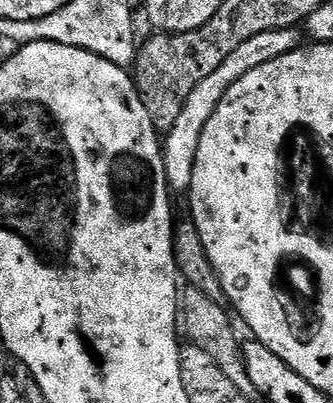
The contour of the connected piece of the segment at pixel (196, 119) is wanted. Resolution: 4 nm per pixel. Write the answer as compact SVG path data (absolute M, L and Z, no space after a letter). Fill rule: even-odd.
M279 28L278 30L266 30L262 34L254 34L254 38L242 42L242 46L238 46L238 50L233 50L222 61L222 66L218 66L218 70L206 74L206 78L202 78L202 82L198 82L198 86L194 86L194 94L190 94L190 98L186 98L186 106L182 106L182 114L178 114L178 122L174 122L174 126L162 140L168 188L173 193L187 193L191 189L194 158L197 154L202 130L206 128L206 122L210 120L210 114L214 114L218 102L222 102L224 91L234 82L238 82L238 78L242 78L242 74L246 74L274 58L282 58L282 54L290 54L295 48L301 47L302 36L300 40L298 33L296 28Z

